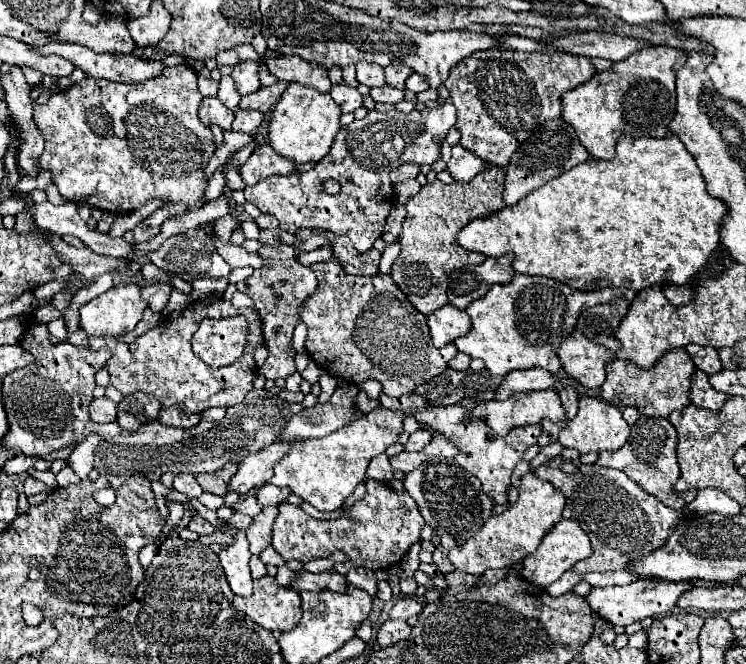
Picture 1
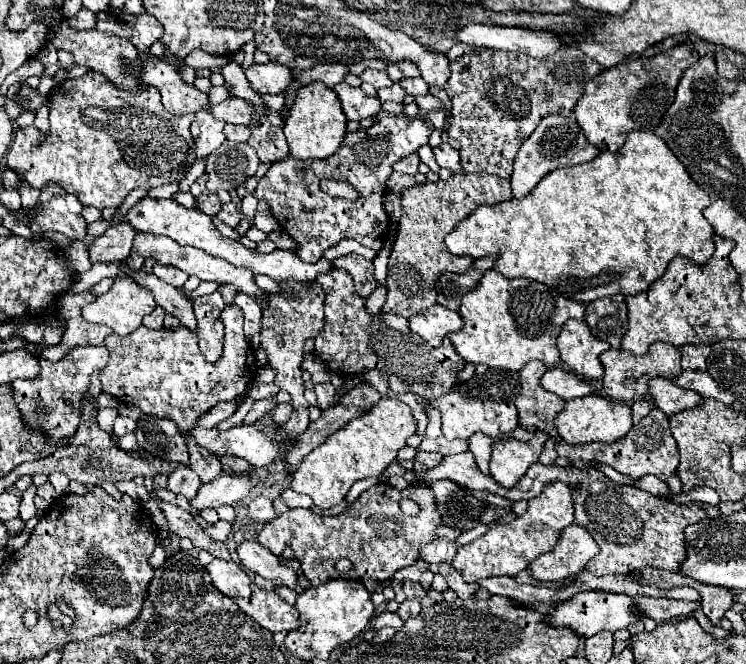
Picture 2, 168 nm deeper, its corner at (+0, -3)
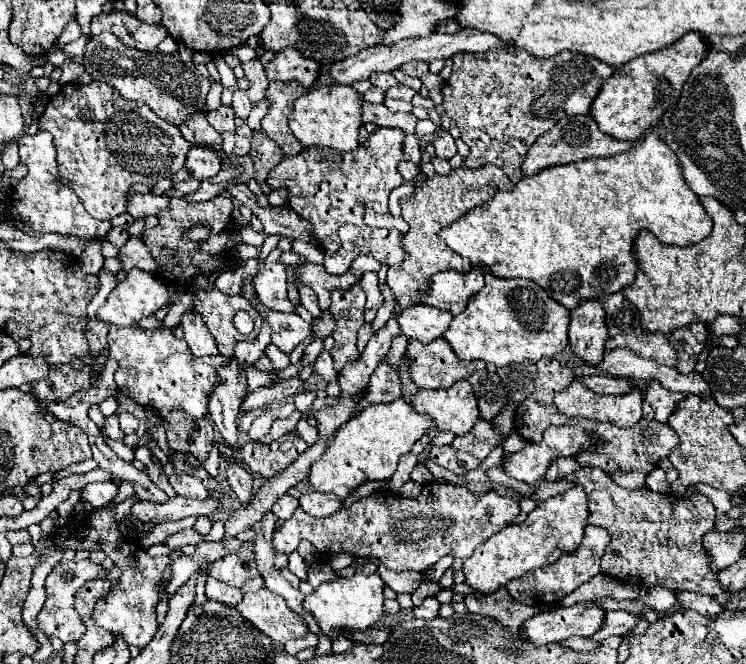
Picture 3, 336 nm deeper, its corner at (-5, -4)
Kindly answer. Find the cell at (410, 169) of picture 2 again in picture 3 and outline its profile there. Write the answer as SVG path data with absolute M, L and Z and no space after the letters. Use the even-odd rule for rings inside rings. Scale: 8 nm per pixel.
M413 134L405 136L405 140L403 140L403 158L405 158L405 160L409 160L409 162L415 162L415 164L419 164L419 162L421 162L419 140L417 140Z

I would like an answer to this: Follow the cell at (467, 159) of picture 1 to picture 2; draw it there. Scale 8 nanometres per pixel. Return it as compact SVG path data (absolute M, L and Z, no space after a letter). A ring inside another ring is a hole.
M440 143L436 149L434 149L434 157L438 161L440 167L444 169L450 169L452 173L462 173L462 165L460 165L460 155L454 147L450 147L448 143Z

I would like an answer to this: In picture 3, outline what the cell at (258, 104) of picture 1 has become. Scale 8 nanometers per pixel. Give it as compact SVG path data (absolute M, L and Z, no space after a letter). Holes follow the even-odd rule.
M221 106L213 112L207 112L207 122L219 132L235 132L235 112L231 106Z

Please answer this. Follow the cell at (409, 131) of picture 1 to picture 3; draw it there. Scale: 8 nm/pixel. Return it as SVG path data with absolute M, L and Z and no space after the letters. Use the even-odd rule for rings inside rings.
M377 128L375 132L369 134L367 142L359 144L353 152L335 154L335 158L331 158L331 164L329 164L329 156L325 156L325 152L321 148L305 148L301 154L285 158L269 172L267 184L271 186L271 190L285 188L289 192L289 206L301 218L305 218L313 224L313 232L325 250L323 266L329 274L345 272L351 266L351 262L359 256L373 256L377 262L387 264L387 266L399 264L407 256L407 252L403 250L403 234L399 234L397 230L391 230L391 228L369 228L363 222L365 206L369 206L375 212L389 212L389 206L387 206L389 194L393 188L403 184L403 178L397 172L397 164L403 158L403 152L401 152L403 138L405 138L403 130Z

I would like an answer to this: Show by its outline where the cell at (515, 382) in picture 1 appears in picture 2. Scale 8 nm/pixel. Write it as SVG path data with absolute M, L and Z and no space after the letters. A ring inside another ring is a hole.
M562 369L546 371L542 375L540 383L542 383L542 389L546 389L550 393L556 393L564 401L594 393L594 387L588 381L578 379L574 373L568 373L568 371L562 371Z

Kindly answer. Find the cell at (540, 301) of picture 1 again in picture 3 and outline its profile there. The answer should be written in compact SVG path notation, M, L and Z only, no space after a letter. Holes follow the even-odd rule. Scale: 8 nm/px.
M483 270L485 286L477 292L467 308L453 318L443 338L451 344L461 360L485 360L495 366L507 366L523 360L541 360L555 356L567 346L569 310L547 296L547 292L523 278L497 278Z

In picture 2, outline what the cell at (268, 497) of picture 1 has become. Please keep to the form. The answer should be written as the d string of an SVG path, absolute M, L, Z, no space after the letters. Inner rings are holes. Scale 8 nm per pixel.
M284 489L280 493L280 497L288 507L312 507L312 501L306 495L300 495L300 493L292 491L292 489Z

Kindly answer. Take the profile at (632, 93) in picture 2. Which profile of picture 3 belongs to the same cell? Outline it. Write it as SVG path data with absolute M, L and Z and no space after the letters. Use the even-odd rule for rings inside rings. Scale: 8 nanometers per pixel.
M689 32L677 40L677 44L669 44L659 52L639 56L617 68L615 74L601 86L601 92L591 106L591 116L599 124L599 130L617 140L639 140L653 124L661 120L663 112L677 102L685 80L689 78L691 70L705 58L707 50L709 46L705 44L703 36Z

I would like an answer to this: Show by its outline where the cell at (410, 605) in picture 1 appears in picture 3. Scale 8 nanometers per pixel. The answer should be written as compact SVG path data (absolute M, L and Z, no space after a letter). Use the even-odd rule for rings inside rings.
M425 598L421 606L413 608L413 614L415 614L415 618L433 620L433 618L439 616L439 608L441 608L441 604L437 602L437 598Z

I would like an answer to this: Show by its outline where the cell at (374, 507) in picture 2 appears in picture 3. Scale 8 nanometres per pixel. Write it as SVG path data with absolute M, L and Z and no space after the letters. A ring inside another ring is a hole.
M431 482L423 486L419 498L403 498L393 492L373 492L327 518L313 518L297 508L293 516L275 530L273 548L289 554L297 550L301 540L309 540L319 554L351 552L359 558L379 558L395 572L423 572L447 554L461 560L469 558L479 544L511 524L519 512L517 498L499 496L495 490L471 494L465 486Z

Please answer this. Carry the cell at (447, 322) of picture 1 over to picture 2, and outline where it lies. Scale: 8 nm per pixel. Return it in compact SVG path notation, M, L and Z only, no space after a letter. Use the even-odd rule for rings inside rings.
M436 303L428 311L412 317L410 329L414 333L418 333L432 347L440 347L442 339L448 333L462 329L462 317L460 317L458 311L450 311L450 309Z

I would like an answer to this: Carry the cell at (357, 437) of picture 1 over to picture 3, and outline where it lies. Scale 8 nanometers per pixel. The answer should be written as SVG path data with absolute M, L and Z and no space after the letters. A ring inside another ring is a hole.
M403 398L389 404L371 404L343 424L333 444L311 466L309 482L317 492L331 492L345 500L353 490L371 480L391 478L401 456L409 454L413 444L433 426L431 416L415 412Z

